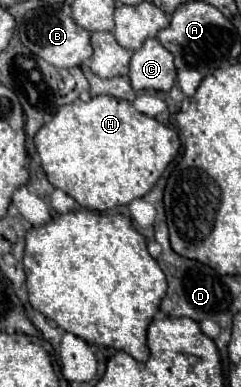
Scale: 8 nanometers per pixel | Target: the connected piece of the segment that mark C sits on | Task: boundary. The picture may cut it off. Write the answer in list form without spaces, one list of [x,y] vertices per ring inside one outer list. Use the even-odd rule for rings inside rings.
[[[149,38],[131,56],[129,78],[133,90],[167,92],[175,84],[175,74],[173,56],[161,46],[161,42],[157,42],[157,38]]]

